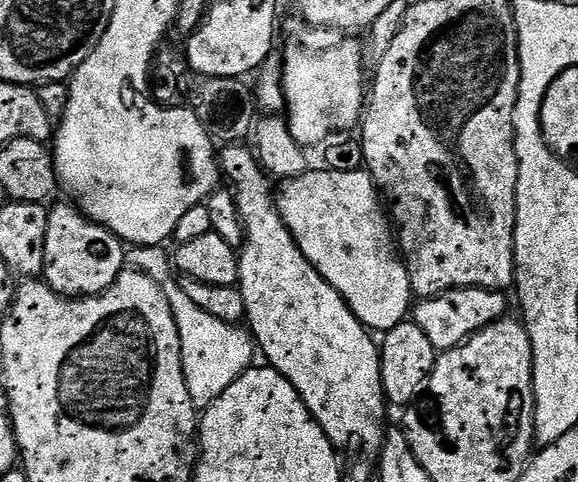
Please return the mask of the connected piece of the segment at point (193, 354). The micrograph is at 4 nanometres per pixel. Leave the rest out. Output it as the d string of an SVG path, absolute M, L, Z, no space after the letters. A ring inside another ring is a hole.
M142 245L130 248L127 253L127 265L128 268L138 269L140 273L145 273L151 279L155 279L155 283L159 283L161 290L167 295L167 303L179 327L181 362L187 391L191 395L194 407L203 411L208 405L215 403L215 399L219 399L219 395L223 395L223 391L227 391L227 387L231 387L231 383L235 383L235 379L239 379L239 375L246 373L254 364L255 342L248 328L241 325L225 326L223 319L215 319L215 315L207 315L203 307L197 306L187 296L187 291L183 291L175 280L174 262L170 254L168 257L163 250L161 245ZM205 373L212 377L212 384L207 389L205 389Z

